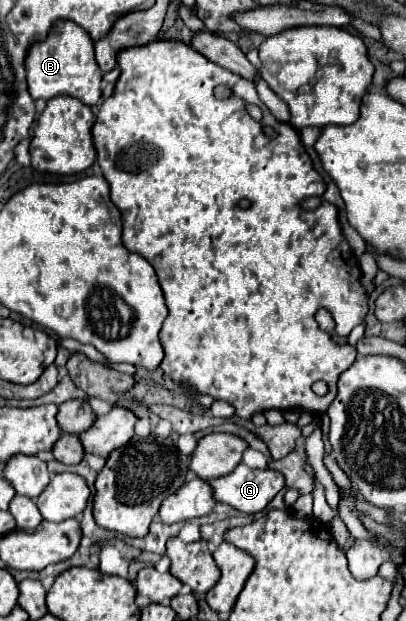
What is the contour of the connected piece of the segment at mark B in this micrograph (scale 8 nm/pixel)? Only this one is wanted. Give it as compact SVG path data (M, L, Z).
M59 20L51 30L47 32L47 38L41 42L33 42L29 46L27 58L25 58L25 70L27 70L27 86L29 94L39 100L51 100L53 96L67 94L73 98L79 98L81 102L93 106L101 98L101 70L95 62L93 54L93 40L91 36L77 26L71 20Z

